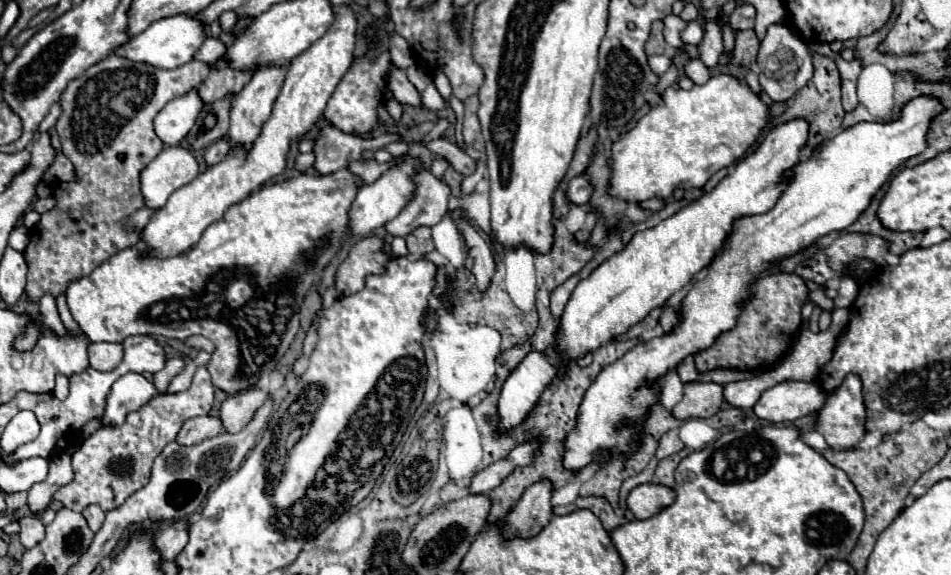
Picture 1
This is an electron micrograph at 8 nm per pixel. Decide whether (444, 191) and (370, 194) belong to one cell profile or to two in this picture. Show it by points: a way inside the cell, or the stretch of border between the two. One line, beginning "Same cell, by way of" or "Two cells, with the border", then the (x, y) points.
Two cells, with the border (384, 227), (389, 221), (397, 217), (403, 210), (403, 207), (409, 203), (410, 198), (413, 197), (413, 177), (415, 171), (423, 168)

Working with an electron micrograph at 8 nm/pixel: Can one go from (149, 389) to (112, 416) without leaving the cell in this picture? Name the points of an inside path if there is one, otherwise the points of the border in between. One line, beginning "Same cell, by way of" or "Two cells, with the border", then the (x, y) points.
Same cell, by way of (114, 400)

